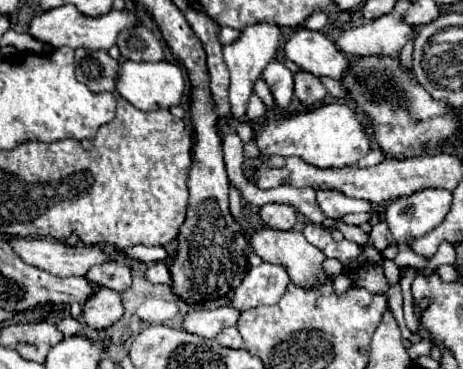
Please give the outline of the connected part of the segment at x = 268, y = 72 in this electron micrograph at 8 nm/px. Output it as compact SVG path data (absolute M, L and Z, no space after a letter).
M273 61L263 69L261 77L269 85L275 103L279 107L287 107L293 97L293 73L281 61Z

